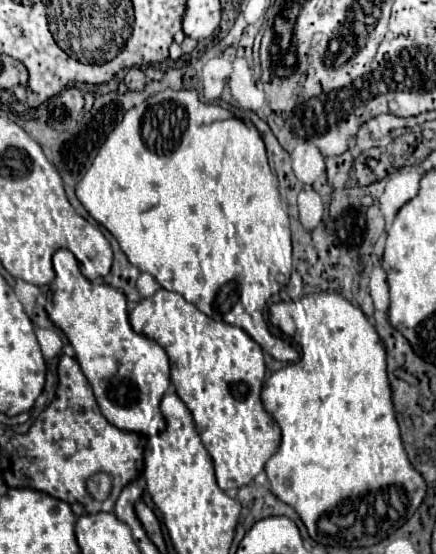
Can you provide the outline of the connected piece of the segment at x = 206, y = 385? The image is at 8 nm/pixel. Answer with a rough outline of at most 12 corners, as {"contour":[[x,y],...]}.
{"contour":[[159,288],[129,314],[167,352],[219,488],[275,454],[261,346]]}

